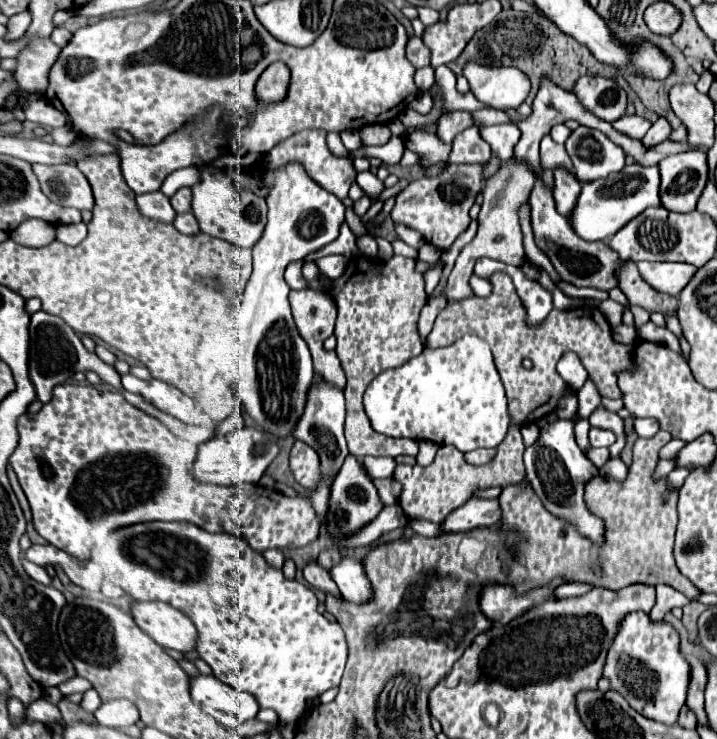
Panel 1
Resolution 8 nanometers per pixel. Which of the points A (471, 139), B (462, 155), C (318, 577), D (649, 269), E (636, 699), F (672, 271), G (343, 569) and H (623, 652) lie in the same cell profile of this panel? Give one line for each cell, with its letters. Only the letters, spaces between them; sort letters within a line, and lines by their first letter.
A B
C
D F
E H
G

